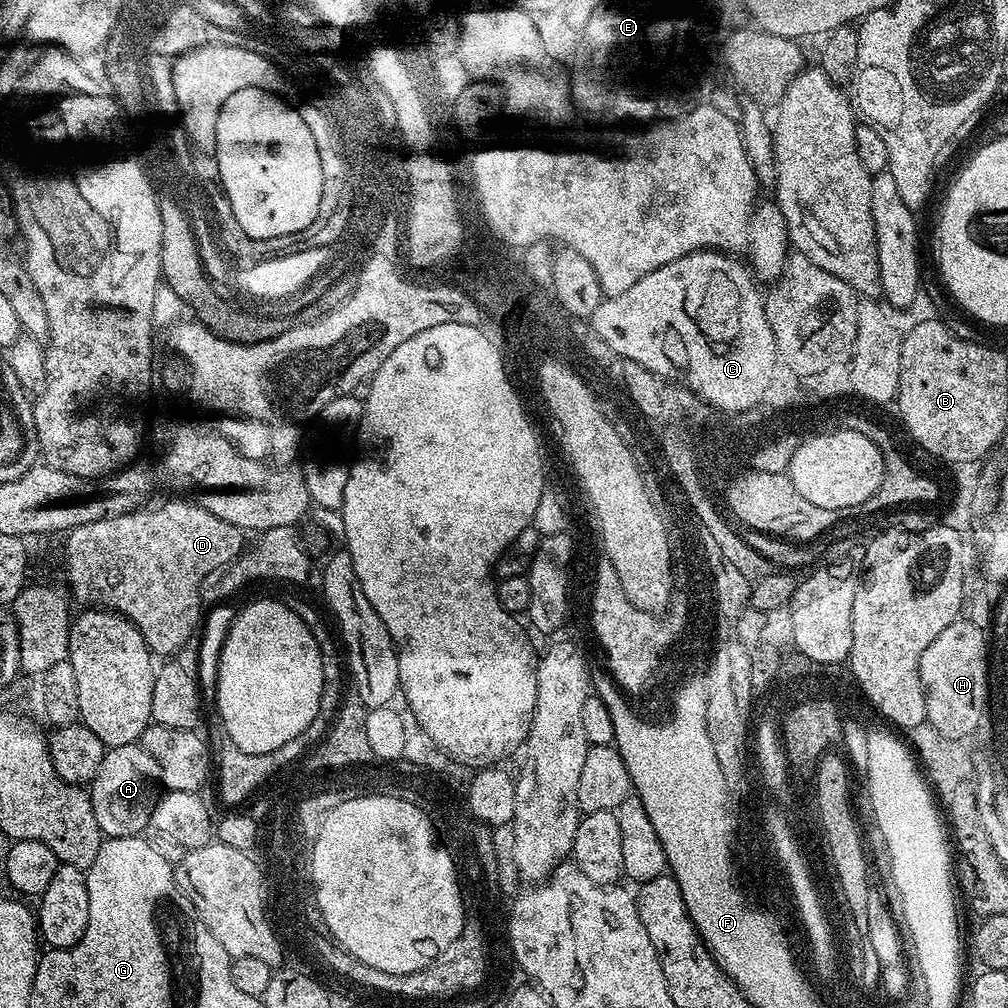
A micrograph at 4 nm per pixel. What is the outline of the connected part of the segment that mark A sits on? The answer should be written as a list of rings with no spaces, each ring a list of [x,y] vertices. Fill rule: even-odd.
[[[139,743],[109,748],[102,758],[102,766],[98,766],[98,774],[92,779],[90,795],[94,806],[94,818],[98,818],[98,826],[105,837],[109,836],[138,836],[147,829],[150,824],[150,814],[154,810],[158,799],[158,777],[160,767]]]

